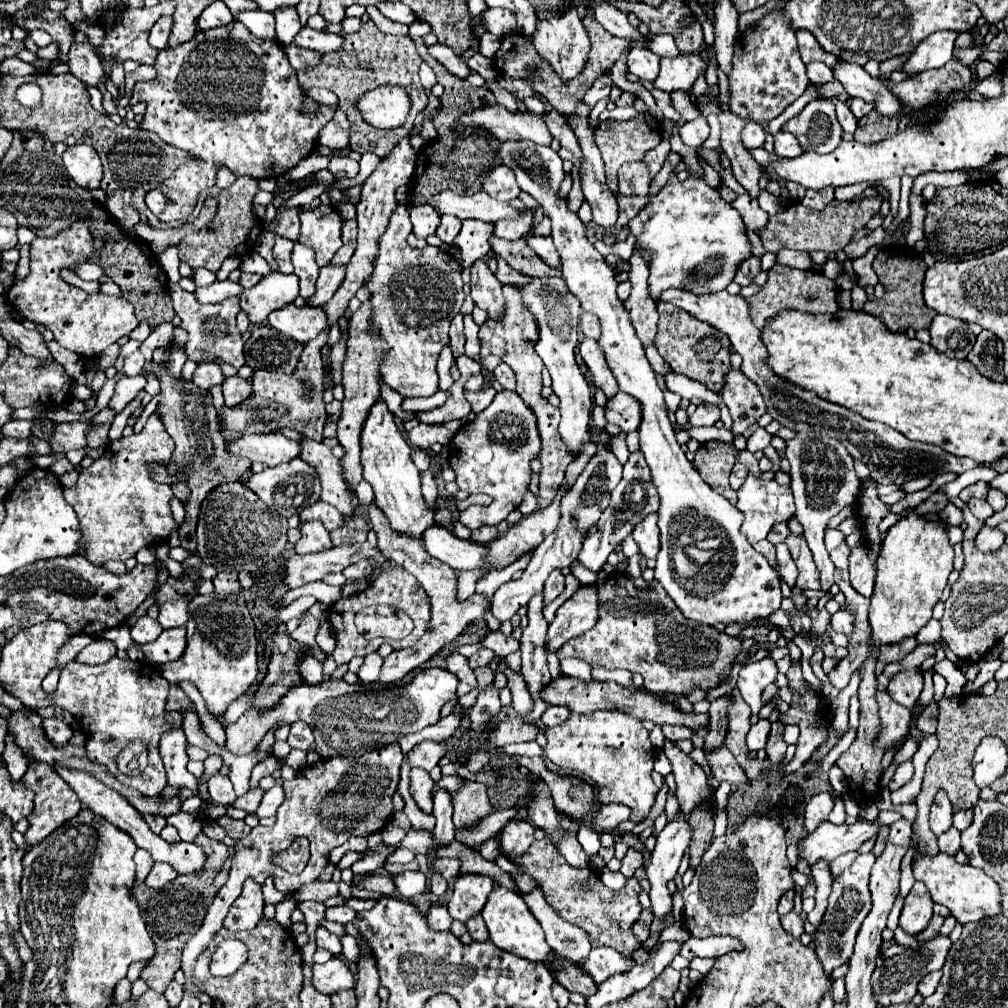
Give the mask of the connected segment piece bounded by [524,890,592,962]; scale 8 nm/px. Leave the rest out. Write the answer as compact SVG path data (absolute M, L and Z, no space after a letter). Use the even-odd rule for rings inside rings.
M540 890L524 894L524 900L530 908L530 912L536 916L536 920L542 924L546 932L546 942L550 948L562 956L570 958L574 962L584 962L592 950L588 942L588 934L580 930L578 926L562 920L544 900L544 894Z

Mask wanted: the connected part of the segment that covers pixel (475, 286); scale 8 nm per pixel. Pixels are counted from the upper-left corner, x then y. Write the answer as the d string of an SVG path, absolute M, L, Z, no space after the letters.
M476 260L472 266L472 282L470 282L470 296L474 300L476 306L484 308L488 312L490 318L500 318L502 316L502 306L504 306L504 298L502 298L502 286L498 282L498 278L492 274L492 270L488 268L488 264L484 260Z

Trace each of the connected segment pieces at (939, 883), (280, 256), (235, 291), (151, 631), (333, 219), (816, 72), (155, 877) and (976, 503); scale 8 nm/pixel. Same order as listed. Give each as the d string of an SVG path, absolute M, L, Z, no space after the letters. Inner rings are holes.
M942 852L934 858L916 858L912 868L914 878L926 884L932 900L946 906L960 924L980 922L982 918L1002 914L1002 890L984 870L972 868L970 864L958 864L952 856Z
M276 234L276 244L274 244L274 260L278 264L278 270L282 274L290 274L292 272L292 262L290 262L290 254L292 254L292 246L294 242L286 236L278 236Z
M216 280L208 288L196 288L196 298L202 304L216 304L216 302L222 302L222 300L226 300L230 296L238 296L242 292L244 292L244 288L240 284L232 284L230 280L224 280L224 282Z
M140 616L136 620L136 624L130 628L130 634L132 634L134 642L138 642L138 644L156 640L160 636L160 632L162 632L162 626L158 624L158 620L154 620L150 616Z
M320 204L316 210L302 210L300 220L300 242L312 246L316 252L316 262L326 266L332 254L342 246L342 218L338 210L332 204Z
M812 62L806 68L808 68L808 78L812 84L828 84L834 80L832 70L822 62Z
M156 862L146 878L146 886L148 888L162 888L164 884L172 882L176 876L178 876L178 872L172 866L168 866L166 862Z
M971 498L967 504L971 512L984 524L986 519L993 514L993 509L986 501Z

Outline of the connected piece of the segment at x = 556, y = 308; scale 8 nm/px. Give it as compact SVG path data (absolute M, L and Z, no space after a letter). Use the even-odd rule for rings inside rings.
M544 278L544 280L530 280L524 288L520 288L522 300L530 308L530 312L538 318L540 326L540 338L538 338L538 356L542 358L544 366L550 370L552 376L552 390L560 398L560 412L562 412L562 422L560 422L560 436L562 442L568 446L572 458L578 458L582 452L582 446L590 442L590 422L592 422L592 392L588 386L588 380L580 372L576 358L574 358L574 348L578 344L578 324L580 324L580 306L578 300L566 290L566 282L562 278Z

